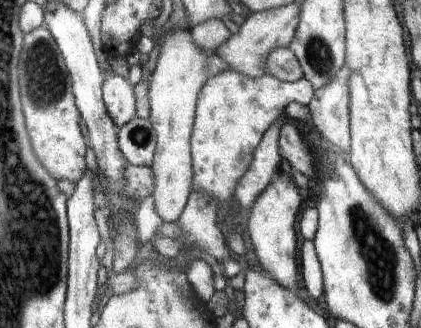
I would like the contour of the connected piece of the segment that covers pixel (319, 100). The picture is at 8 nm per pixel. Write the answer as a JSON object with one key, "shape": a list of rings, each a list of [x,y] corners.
{"shape":[[[345,62],[343,69],[335,75],[327,86],[317,89],[308,103],[312,123],[321,135],[332,145],[340,147],[342,151],[350,151],[351,137],[349,126],[349,87],[348,78],[350,69]]]}

